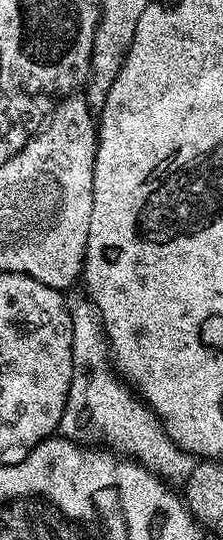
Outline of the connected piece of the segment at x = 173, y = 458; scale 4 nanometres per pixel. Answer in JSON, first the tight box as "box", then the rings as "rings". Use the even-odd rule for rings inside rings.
{"box":[62,298,196,484],"rings":[[[71,298],[70,320],[72,321],[72,381],[68,389],[68,401],[62,414],[65,420],[65,434],[76,443],[83,445],[101,445],[106,449],[113,449],[123,456],[129,457],[136,463],[150,470],[159,479],[165,479],[171,484],[181,484],[192,473],[196,459],[189,451],[183,451],[177,443],[170,440],[170,434],[156,412],[146,406],[137,394],[119,376],[112,366],[112,356],[108,350],[106,336],[101,322],[91,304],[85,298]]]}

